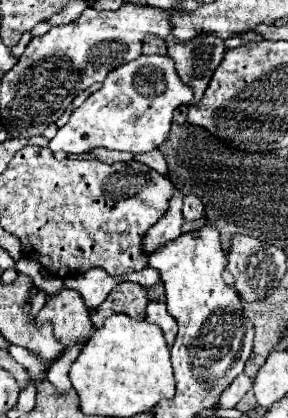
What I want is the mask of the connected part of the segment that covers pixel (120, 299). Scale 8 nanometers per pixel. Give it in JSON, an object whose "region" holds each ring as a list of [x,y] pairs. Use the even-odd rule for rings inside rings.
{"region":[[[120,282],[110,296],[100,304],[100,308],[90,310],[90,320],[96,328],[102,328],[104,320],[114,314],[114,312],[122,312],[128,314],[134,320],[144,320],[144,312],[146,312],[146,304],[148,304],[148,292],[142,284],[136,282]]]}

